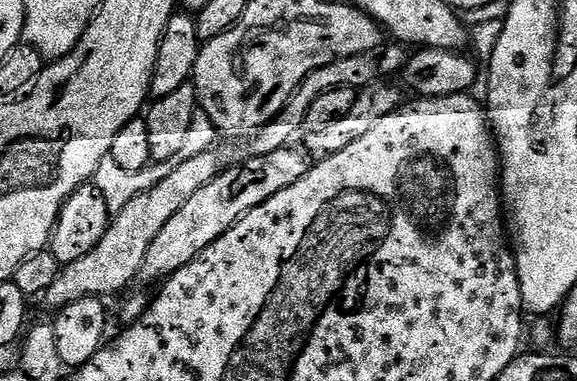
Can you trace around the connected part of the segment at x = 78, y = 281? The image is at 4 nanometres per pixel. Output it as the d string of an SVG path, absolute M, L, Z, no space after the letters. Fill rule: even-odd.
M396 42L385 43L374 52L354 54L350 58L335 60L333 64L327 64L310 73L301 82L296 93L288 99L286 107L266 127L260 129L247 142L241 143L244 145L240 149L228 144L221 152L209 150L196 152L191 154L192 156L185 155L175 165L177 168L173 172L166 173L153 188L152 185L145 187L144 191L130 198L130 202L126 202L126 206L122 206L122 210L111 217L106 234L102 234L102 242L98 242L98 246L94 246L94 250L90 250L86 258L78 258L78 262L70 262L61 267L58 278L54 278L50 290L44 292L42 303L52 308L51 310L59 310L70 302L78 302L82 298L91 296L109 298L108 296L118 295L132 279L140 276L140 267L146 262L146 250L150 250L150 242L158 238L162 226L166 226L166 222L170 222L170 218L174 218L174 214L178 214L178 210L182 210L182 206L186 206L186 202L190 202L190 198L194 198L194 194L198 194L202 186L214 182L214 178L218 178L225 168L233 167L237 161L251 160L253 156L265 156L274 150L289 147L295 141L292 139L302 132L310 106L314 106L316 99L326 94L326 90L335 88L359 90L371 84L379 84L385 78L391 77L388 76L391 72L399 73L405 63L405 49Z

